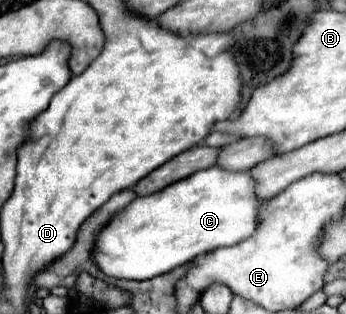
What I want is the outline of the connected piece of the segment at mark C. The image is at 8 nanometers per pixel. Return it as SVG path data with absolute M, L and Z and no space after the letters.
M213 165L165 187L163 191L135 199L97 235L93 261L109 277L135 281L153 279L155 275L169 273L203 253L229 247L251 237L259 225L259 209L263 203L265 201L255 195L255 179L249 171L223 171L223 167Z

